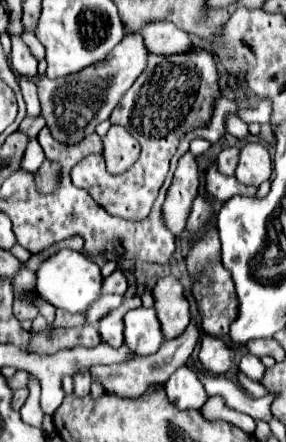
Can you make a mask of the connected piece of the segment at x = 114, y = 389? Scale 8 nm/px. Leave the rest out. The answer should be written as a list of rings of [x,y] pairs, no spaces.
[[[192,319],[188,329],[178,339],[164,341],[164,345],[158,349],[158,353],[152,353],[152,357],[148,357],[148,355],[136,357],[136,361],[132,361],[132,365],[112,365],[112,367],[110,365],[96,365],[96,367],[92,367],[92,381],[102,384],[105,392],[116,393],[120,397],[142,397],[150,387],[164,385],[178,367],[186,365],[198,339],[200,339],[200,329],[198,329],[196,321]]]

